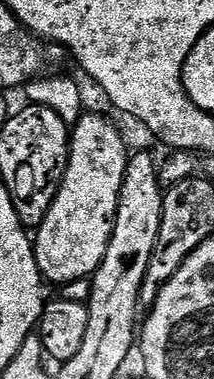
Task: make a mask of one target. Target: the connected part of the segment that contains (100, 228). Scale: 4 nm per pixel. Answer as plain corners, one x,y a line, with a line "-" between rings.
89,111
78,119
76,125
72,126
69,139
69,162
61,180
61,186
57,188
57,194
43,223
35,229
37,262
42,278
46,282
54,281
55,286
62,287
71,284
72,281
92,278
101,266
107,255
107,247
111,243
113,228
117,223
117,208
130,156
131,149
125,146
124,135
107,118

